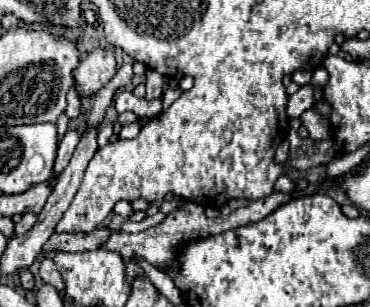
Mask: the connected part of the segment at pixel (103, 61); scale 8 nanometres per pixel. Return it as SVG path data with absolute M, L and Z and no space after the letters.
M95 49L85 59L81 59L81 63L77 65L77 71L73 71L73 79L75 79L73 87L83 99L89 95L95 95L105 83L113 79L115 73L117 73L117 63L115 63L113 51Z

